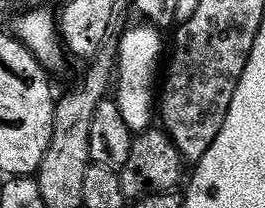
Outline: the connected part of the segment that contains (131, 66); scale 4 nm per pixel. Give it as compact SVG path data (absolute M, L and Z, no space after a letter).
M150 25L131 27L120 34L117 66L113 72L113 98L125 125L133 133L147 130L153 123L153 104L157 99L157 75L155 66L159 63L159 54L164 54L165 43L158 30Z

